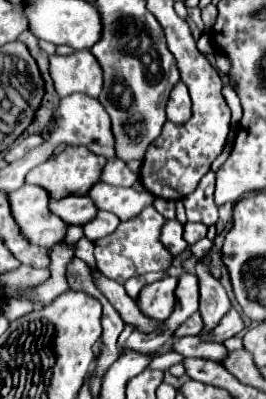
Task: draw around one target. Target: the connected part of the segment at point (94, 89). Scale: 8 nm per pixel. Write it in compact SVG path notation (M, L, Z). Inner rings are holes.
M76 51L72 55L50 57L50 77L60 97L72 93L86 93L98 97L102 89L102 69L90 51Z

